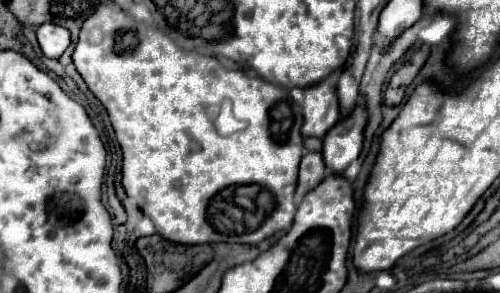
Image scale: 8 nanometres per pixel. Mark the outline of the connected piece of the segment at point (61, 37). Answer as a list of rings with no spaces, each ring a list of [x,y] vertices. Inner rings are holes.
[[[43,23],[37,29],[37,41],[45,57],[59,59],[63,51],[71,45],[71,33],[67,27],[61,27],[57,23]]]

